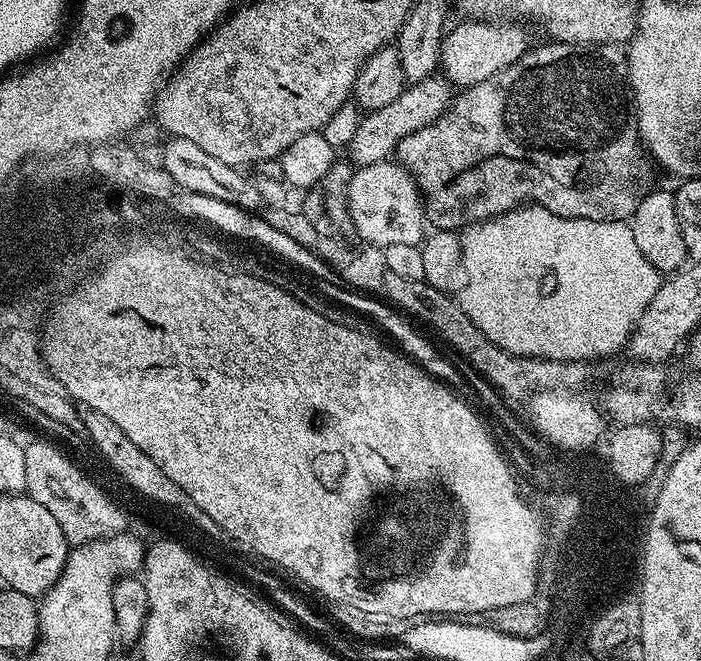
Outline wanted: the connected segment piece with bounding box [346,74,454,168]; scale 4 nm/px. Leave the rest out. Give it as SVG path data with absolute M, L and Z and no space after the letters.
M440 74L405 87L404 92L398 94L398 98L394 98L394 102L361 115L358 130L354 134L354 138L350 138L346 149L346 155L349 156L347 159L356 168L374 166L374 162L389 159L402 142L402 138L414 134L414 130L422 130L422 126L434 123L441 114L448 110L453 99L453 85L449 84L447 79Z

